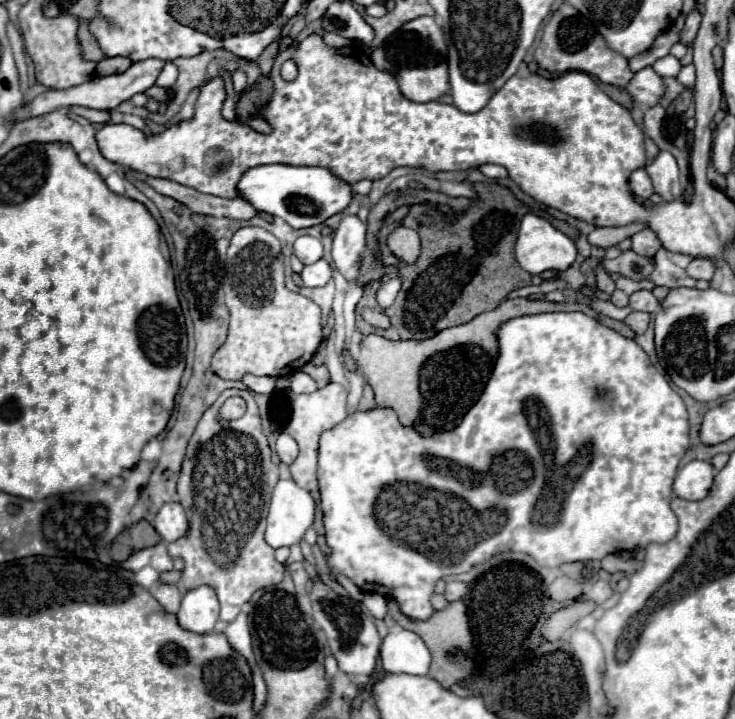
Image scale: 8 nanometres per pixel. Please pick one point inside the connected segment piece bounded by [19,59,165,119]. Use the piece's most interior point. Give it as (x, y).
(106, 93)

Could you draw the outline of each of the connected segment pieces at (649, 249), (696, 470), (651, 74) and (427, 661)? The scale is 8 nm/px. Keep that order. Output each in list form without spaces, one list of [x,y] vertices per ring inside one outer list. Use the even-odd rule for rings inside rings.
[[[643,229],[635,235],[631,235],[631,243],[633,243],[631,251],[635,251],[637,255],[643,255],[643,257],[649,257],[649,259],[661,249],[661,241],[651,229]]]
[[[691,461],[679,469],[673,493],[687,501],[699,501],[709,493],[713,481],[713,467],[707,461]]]
[[[645,67],[635,73],[635,77],[627,85],[627,91],[637,103],[655,107],[665,95],[665,83],[663,77],[653,71],[653,67]]]
[[[397,629],[389,631],[383,639],[381,663],[387,673],[427,675],[431,665],[431,653],[417,633]]]

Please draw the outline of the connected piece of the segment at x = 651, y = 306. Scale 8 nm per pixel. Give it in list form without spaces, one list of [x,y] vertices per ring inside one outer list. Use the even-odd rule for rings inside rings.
[[[635,291],[631,297],[629,297],[629,307],[633,311],[645,311],[645,313],[655,313],[659,311],[659,301],[655,299],[655,295],[651,291]]]

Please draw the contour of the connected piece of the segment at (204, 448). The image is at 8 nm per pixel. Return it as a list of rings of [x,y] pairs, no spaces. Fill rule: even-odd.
[[[239,389],[223,391],[219,399],[205,411],[189,441],[181,477],[177,481],[179,503],[187,511],[189,531],[179,541],[169,543],[169,555],[173,559],[181,557],[185,563],[183,577],[181,577],[181,583],[185,585],[185,589],[211,585],[221,603],[219,619],[223,623],[231,623],[257,589],[277,585],[285,577],[285,565],[277,563],[275,549],[271,549],[263,539],[265,525],[267,525],[267,507],[271,501],[271,489],[277,485],[277,481],[279,481],[279,467],[271,463],[271,449],[261,429],[261,417],[253,395],[249,391],[239,391]],[[233,395],[245,399],[247,411],[243,417],[235,421],[223,421],[219,419],[219,407],[225,403],[225,399]]]

